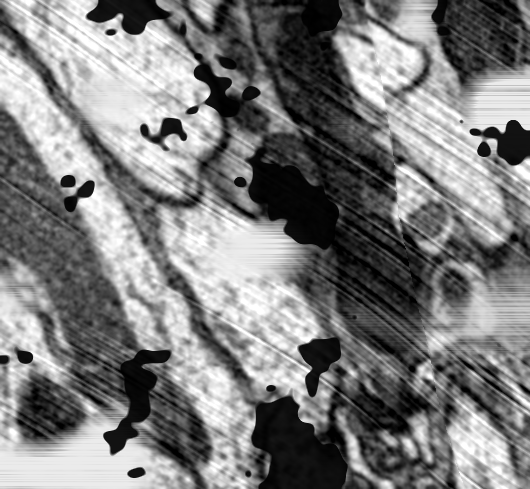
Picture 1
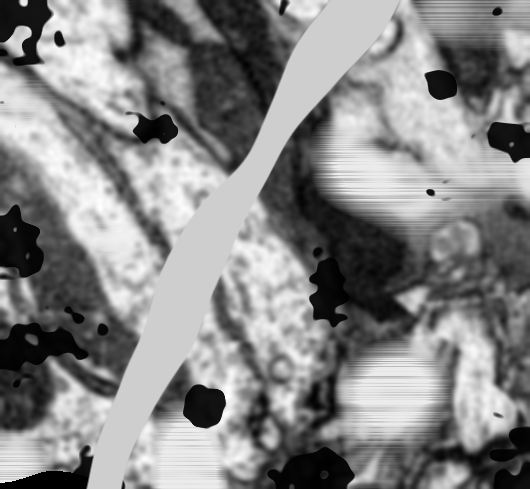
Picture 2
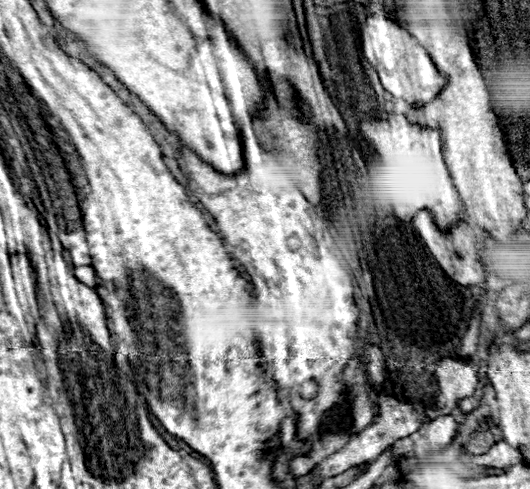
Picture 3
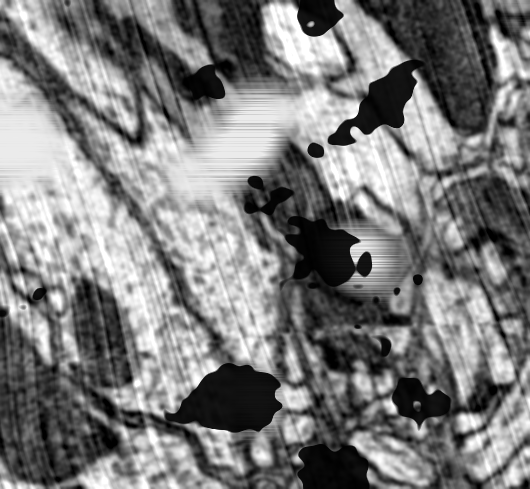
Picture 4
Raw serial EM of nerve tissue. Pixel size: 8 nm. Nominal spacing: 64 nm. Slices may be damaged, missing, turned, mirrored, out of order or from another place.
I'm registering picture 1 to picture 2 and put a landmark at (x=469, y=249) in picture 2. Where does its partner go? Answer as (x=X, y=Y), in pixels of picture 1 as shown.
(x=473, y=295)

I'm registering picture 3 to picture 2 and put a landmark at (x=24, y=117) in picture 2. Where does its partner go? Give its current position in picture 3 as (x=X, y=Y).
(x=129, y=157)

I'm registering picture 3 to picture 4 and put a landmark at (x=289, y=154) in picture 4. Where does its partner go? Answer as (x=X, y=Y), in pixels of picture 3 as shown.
(x=363, y=168)

